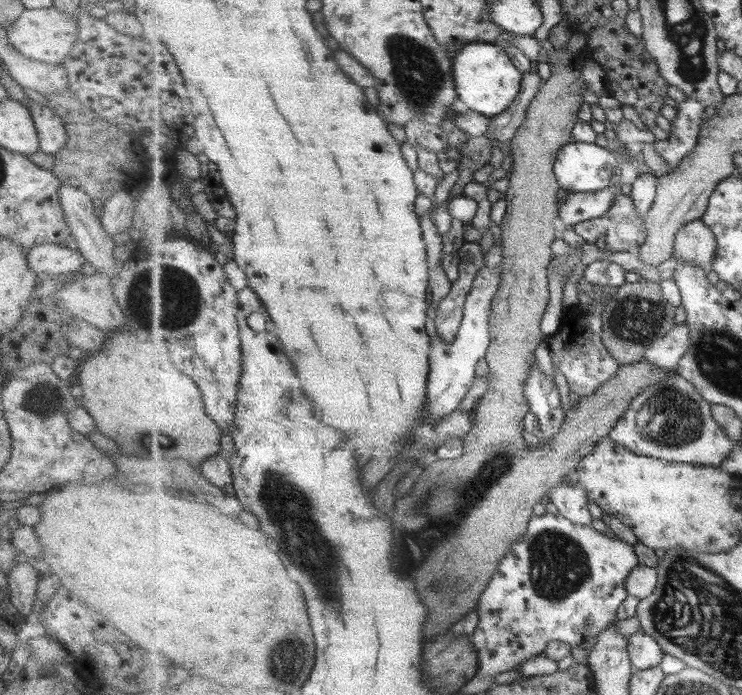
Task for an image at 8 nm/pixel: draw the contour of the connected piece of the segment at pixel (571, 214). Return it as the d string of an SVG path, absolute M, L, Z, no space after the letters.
M621 184L593 192L573 193L560 208L561 220L567 228L574 225L601 218L614 207Z

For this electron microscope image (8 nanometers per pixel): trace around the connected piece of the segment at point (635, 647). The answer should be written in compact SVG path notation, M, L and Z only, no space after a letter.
M639 630L629 637L629 642L630 659L635 670L651 670L663 662L665 652L652 636Z

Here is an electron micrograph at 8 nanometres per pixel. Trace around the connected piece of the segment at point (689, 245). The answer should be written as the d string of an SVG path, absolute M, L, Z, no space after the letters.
M702 219L693 220L677 235L672 265L675 262L687 261L709 272L713 270L717 247L718 242L711 227L707 226Z

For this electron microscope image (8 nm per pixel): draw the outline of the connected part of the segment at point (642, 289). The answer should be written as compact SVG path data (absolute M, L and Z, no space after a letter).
M638 280L618 287L616 295L606 303L603 314L603 344L621 366L645 361L645 351L653 342L665 337L677 326L677 308L665 298L657 281Z

